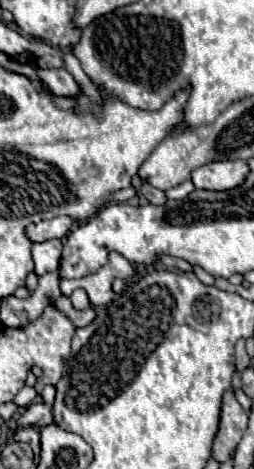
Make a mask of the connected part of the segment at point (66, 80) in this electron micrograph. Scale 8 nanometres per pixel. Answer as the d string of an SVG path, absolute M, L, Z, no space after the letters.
M38 69L38 75L44 83L48 83L50 91L56 97L76 97L80 95L78 83L66 69Z

